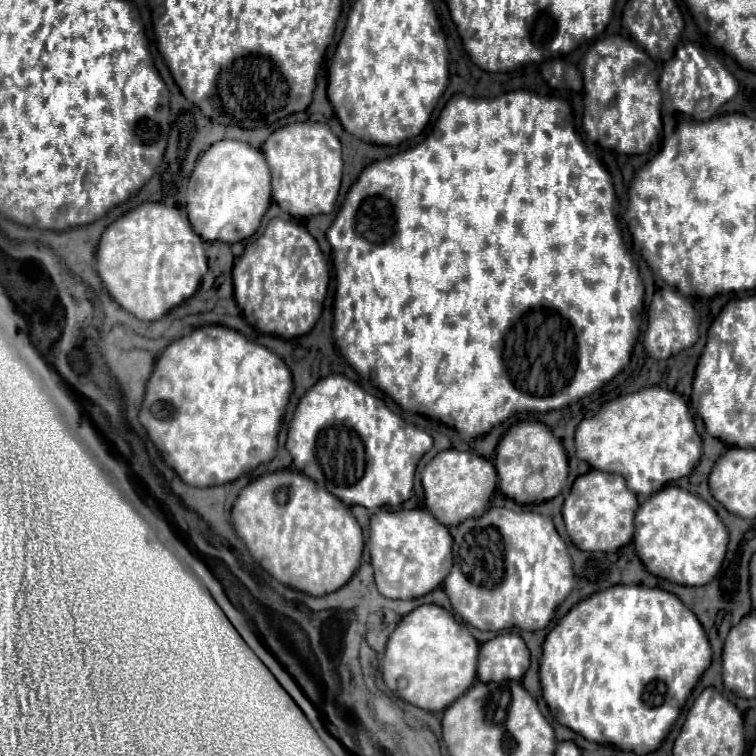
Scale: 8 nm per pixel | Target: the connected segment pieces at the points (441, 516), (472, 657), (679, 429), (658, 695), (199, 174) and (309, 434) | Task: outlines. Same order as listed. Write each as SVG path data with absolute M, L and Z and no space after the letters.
M456 449L440 451L422 473L426 507L446 527L458 525L466 519L478 519L478 515L484 515L488 509L488 501L496 489L496 479L496 469L490 461Z
M420 605L408 613L388 639L388 657L382 661L384 683L404 701L426 709L444 711L476 681L478 641L468 627L440 605Z
M654 385L630 395L622 395L618 399L612 399L594 417L584 419L576 429L576 455L582 461L588 461L590 467L594 469L620 473L634 493L648 497L654 491L660 491L666 483L692 473L692 469L702 457L702 439L696 433L694 419L688 411L686 399L678 395L676 391Z
M614 585L606 591L594 593L592 597L580 601L578 605L574 605L562 617L562 621L548 633L548 637L544 641L544 653L540 659L540 681L542 681L544 699L552 711L552 715L558 719L558 723L570 727L572 731L580 733L588 741L602 743L602 745L614 745L624 751L634 751L634 745L636 745L636 755L646 755L646 753L656 751L660 747L660 743L664 741L664 737L670 733L674 721L680 715L682 705L686 703L688 695L692 693L694 685L700 681L702 673L710 667L710 663L712 663L712 649L708 643L708 637L706 637L700 621L696 619L696 615L676 595L672 595L664 589L650 589L644 585Z
M222 139L214 143L206 153L198 157L198 163L190 175L187 189L184 191L184 199L187 203L185 209L188 219L194 227L194 231L204 241L224 241L224 243L238 243L242 239L248 239L256 233L260 227L260 221L270 207L270 169L266 165L266 159L260 149L254 149L248 143L234 141L234 139Z
M328 375L328 377L320 379L320 381L312 387L312 391L308 391L308 393L300 399L300 403L298 403L298 407L296 407L296 411L294 411L290 429L288 429L288 443L286 443L286 447L288 447L290 455L292 455L294 467L296 467L298 471L302 471L302 473L308 475L310 479L314 479L318 485L322 485L322 487L328 489L332 495L336 495L338 499L342 499L346 505L362 505L362 507L366 507L366 509L376 509L376 507L398 507L400 503L404 503L404 501L408 501L408 499L412 497L416 465L418 465L418 461L422 459L422 455L432 447L432 437L430 437L428 433L416 429L414 425L408 425L402 417L394 415L378 397L366 393L360 385L356 385L354 381L346 379L344 375Z

